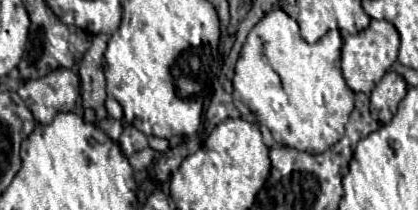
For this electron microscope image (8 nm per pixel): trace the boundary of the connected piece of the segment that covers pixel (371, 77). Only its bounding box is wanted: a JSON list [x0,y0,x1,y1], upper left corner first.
[342,20,400,94]

